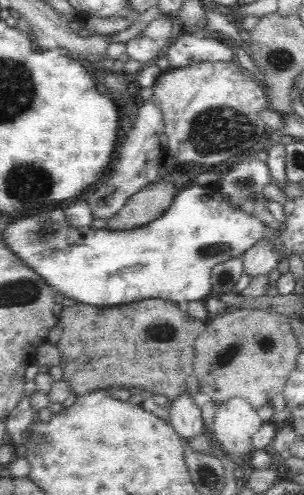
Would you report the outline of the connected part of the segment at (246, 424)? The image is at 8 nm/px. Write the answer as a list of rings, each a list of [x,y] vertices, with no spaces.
[[[244,399],[224,401],[213,418],[215,442],[230,460],[249,468],[256,451],[252,437],[262,424],[257,412]]]

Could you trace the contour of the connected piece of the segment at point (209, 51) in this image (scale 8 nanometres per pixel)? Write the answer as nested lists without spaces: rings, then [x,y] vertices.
[[[182,35],[171,41],[164,51],[174,68],[186,66],[188,62],[200,62],[200,60],[220,62],[220,60],[232,60],[236,56],[236,51],[228,43],[202,35]]]

